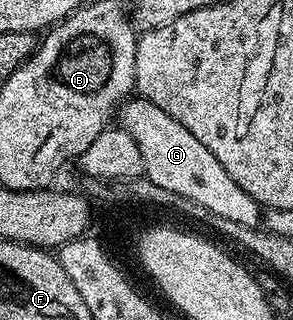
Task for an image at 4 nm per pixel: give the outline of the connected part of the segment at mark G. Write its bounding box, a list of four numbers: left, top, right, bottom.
[120,97,260,228]

